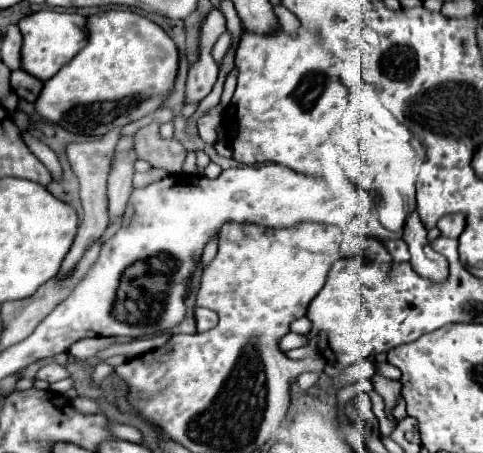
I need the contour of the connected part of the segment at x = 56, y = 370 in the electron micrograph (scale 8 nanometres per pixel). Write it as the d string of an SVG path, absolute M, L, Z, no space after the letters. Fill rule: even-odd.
M56 362L42 366L42 368L38 370L38 374L36 374L36 378L38 378L38 380L46 380L46 382L58 382L58 380L68 378L68 376L70 376L70 374L68 374L66 366L56 364Z

